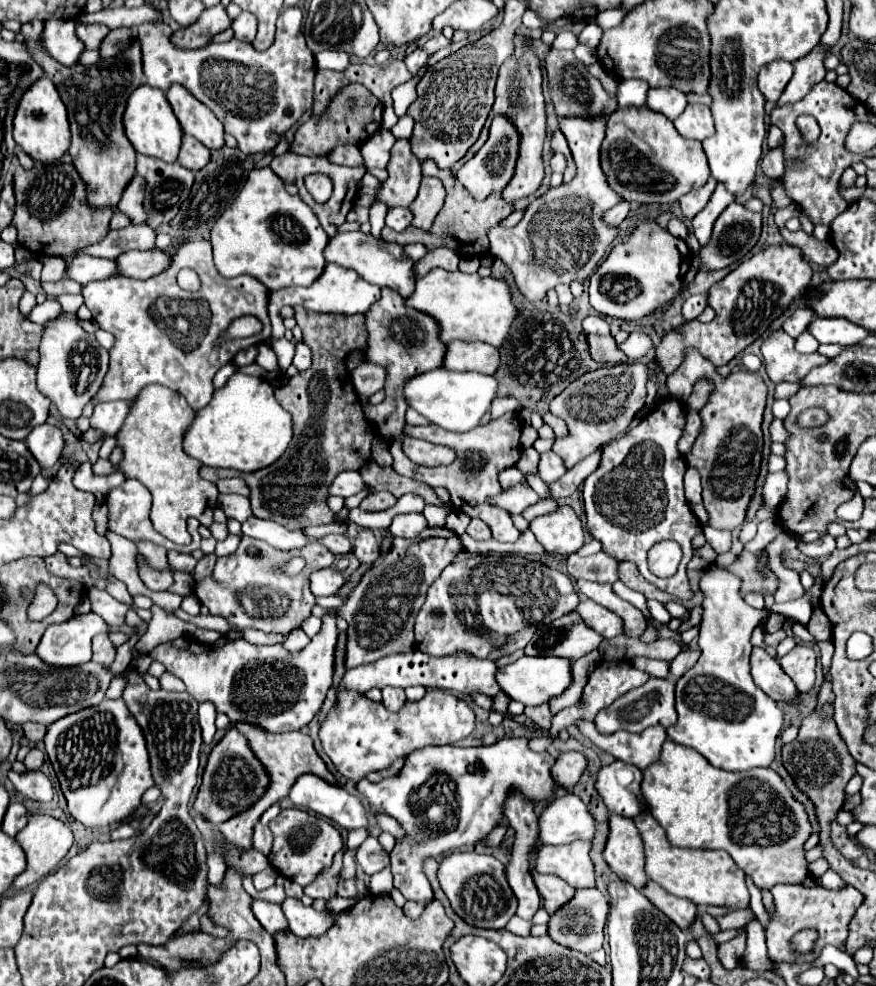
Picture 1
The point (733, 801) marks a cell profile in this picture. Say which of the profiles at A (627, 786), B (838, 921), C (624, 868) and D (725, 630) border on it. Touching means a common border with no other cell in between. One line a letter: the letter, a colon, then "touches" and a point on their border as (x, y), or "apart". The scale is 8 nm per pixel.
A: touches (641, 792)
B: touches (786, 883)
C: apart
D: touches (710, 762)

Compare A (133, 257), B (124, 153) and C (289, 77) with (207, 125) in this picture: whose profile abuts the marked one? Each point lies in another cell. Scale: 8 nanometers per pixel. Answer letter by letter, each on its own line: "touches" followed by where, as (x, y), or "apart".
A: apart
B: apart
C: touches (199, 102)

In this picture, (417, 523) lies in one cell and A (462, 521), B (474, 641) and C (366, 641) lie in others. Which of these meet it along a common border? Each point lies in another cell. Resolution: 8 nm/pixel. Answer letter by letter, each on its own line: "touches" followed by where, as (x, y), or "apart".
A: apart
B: apart
C: touches (410, 538)

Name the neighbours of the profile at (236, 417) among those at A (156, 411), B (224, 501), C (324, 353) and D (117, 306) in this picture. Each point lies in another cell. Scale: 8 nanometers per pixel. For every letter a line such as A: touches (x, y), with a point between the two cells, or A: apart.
A: touches (183, 439)
B: apart
C: touches (290, 440)
D: touches (208, 402)

